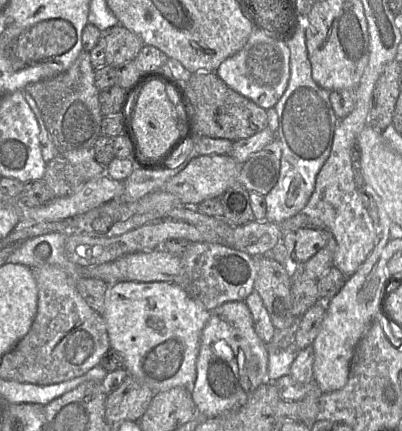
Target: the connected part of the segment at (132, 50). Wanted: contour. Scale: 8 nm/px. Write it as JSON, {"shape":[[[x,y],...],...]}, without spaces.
{"shape":[[[122,25],[102,31],[102,38],[106,64],[114,68],[134,60],[144,46],[137,34]]]}

